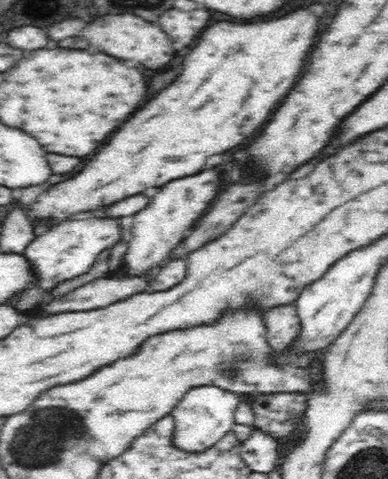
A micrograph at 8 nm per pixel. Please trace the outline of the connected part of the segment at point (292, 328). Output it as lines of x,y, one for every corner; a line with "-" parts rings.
284,305
265,310
264,322
268,345
276,353
287,350
300,337
302,324
294,306

